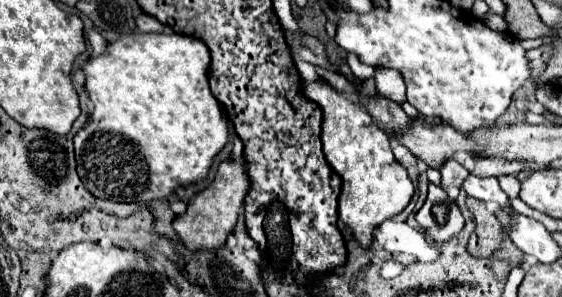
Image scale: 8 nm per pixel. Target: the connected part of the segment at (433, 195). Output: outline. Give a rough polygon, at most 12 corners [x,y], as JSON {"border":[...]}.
{"border":[[429,184],[415,218],[437,242],[465,224],[459,206],[443,188]]}

